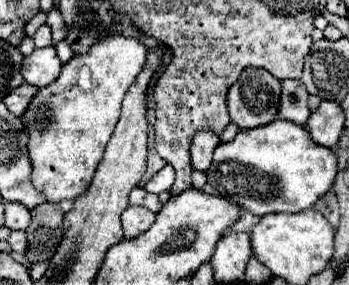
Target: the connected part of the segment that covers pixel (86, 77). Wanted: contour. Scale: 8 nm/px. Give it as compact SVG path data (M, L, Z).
M113 33L93 45L87 55L75 55L67 65L63 65L59 79L55 79L55 83L51 83L49 87L39 89L35 99L31 99L27 111L21 117L29 135L27 151L31 159L31 183L39 193L45 195L49 203L75 201L79 195L89 191L91 179L97 171L99 161L103 159L103 151L109 143L109 137L115 131L123 95L127 93L135 77L141 73L145 65L145 55L147 47L141 41Z

